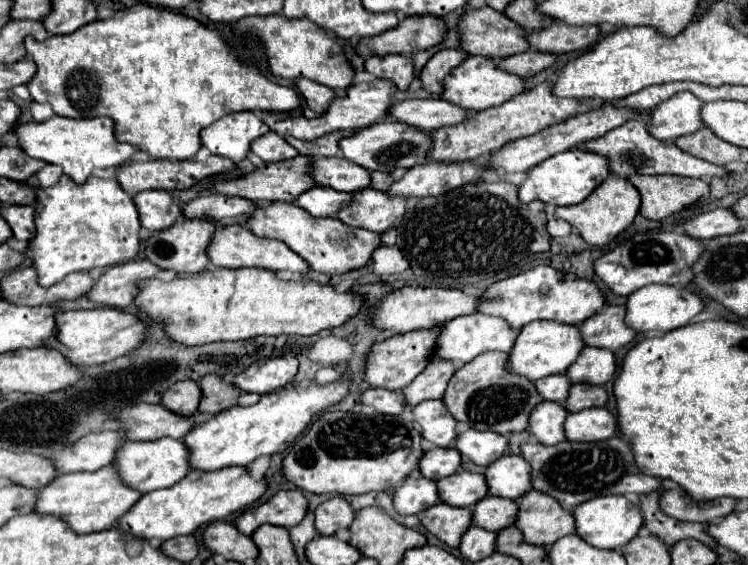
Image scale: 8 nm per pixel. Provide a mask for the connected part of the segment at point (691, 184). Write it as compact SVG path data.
M631 176L629 182L641 194L639 214L647 220L663 220L709 196L709 184L683 176Z

